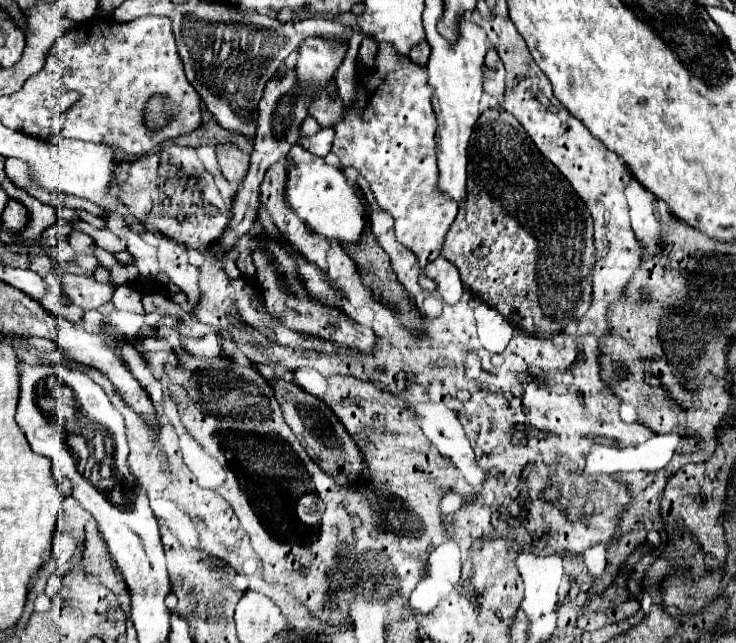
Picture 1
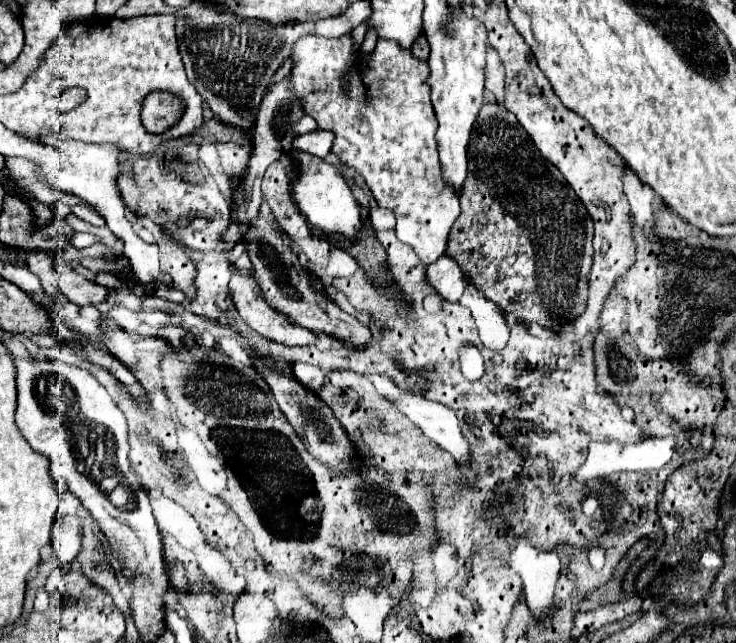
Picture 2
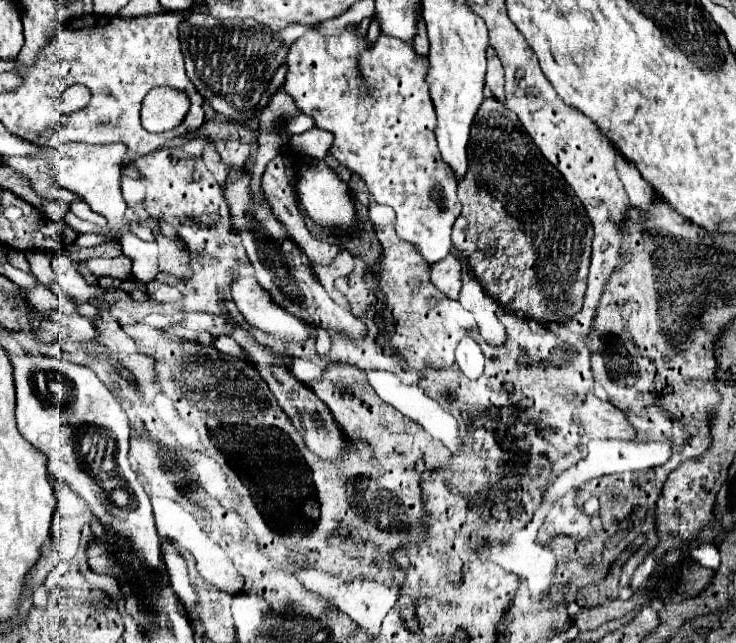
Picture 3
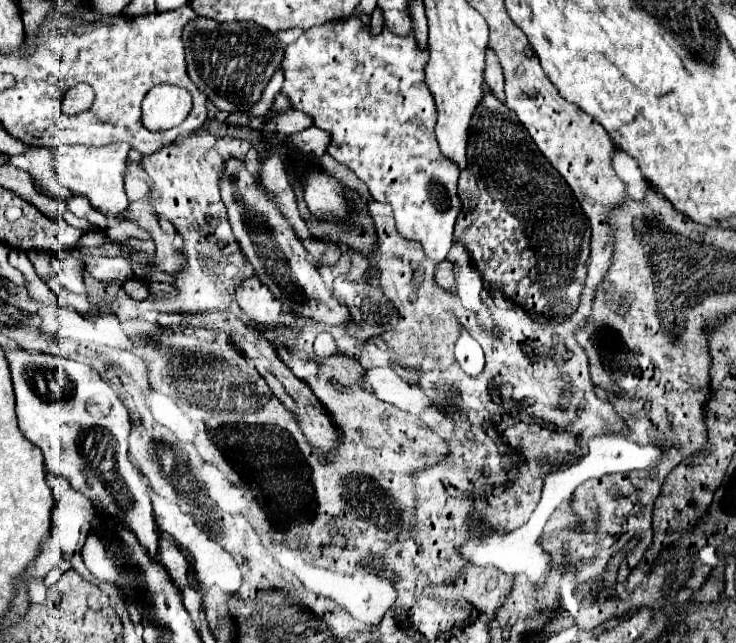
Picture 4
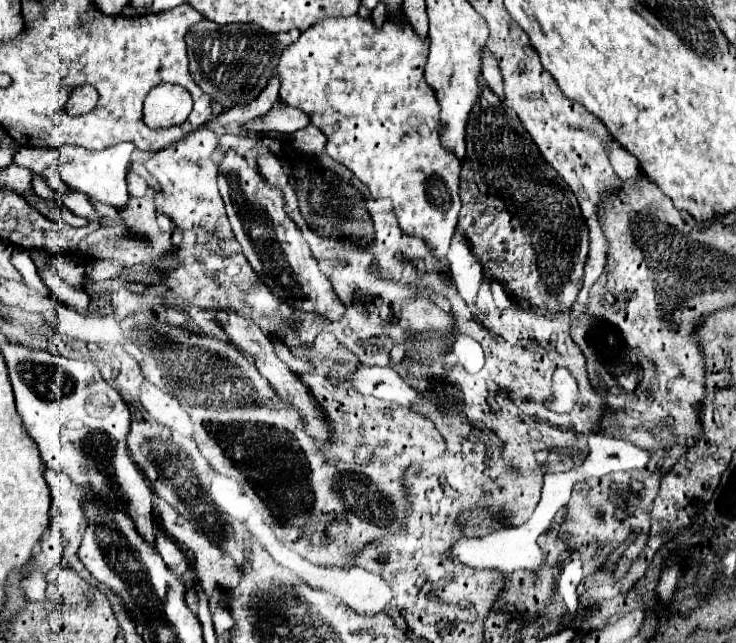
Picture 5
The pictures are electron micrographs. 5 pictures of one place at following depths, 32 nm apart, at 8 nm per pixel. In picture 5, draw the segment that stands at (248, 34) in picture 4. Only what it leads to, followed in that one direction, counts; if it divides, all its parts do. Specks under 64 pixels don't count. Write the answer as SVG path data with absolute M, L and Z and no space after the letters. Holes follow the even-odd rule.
M202 20L190 26L186 34L190 74L194 82L224 110L244 106L260 96L276 70L282 50L290 46L298 36L300 30L270 34L256 24L224 24L220 36L220 24L212 20Z

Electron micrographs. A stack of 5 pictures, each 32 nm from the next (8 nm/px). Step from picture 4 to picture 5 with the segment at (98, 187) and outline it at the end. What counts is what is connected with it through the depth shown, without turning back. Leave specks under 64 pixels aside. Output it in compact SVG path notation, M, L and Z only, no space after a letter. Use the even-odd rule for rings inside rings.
M120 142L104 150L88 150L82 146L62 146L58 150L58 168L60 168L62 182L70 190L86 194L90 200L96 200L100 204L112 206L114 210L120 210L128 204L126 170L130 164L132 150L134 150L132 142Z

